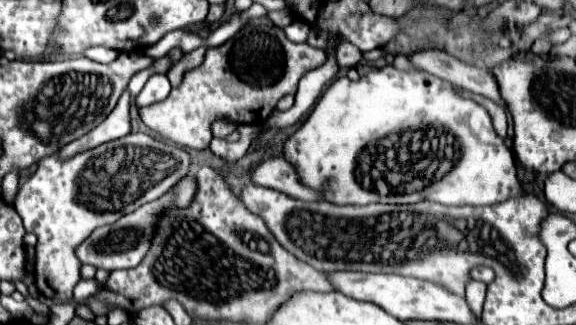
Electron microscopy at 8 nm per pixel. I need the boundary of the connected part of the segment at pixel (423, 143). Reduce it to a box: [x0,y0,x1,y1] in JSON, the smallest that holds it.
[284,64,520,206]

